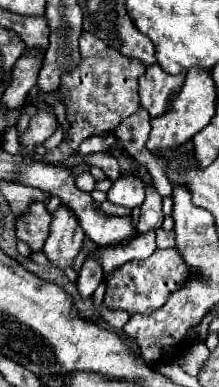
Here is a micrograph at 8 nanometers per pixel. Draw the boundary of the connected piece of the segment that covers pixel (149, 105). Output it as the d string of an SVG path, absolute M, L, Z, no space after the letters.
M152 64L146 68L146 74L140 78L140 106L148 110L152 118L168 112L172 98L180 92L180 86L184 84L184 74L170 76L164 72L158 64Z

